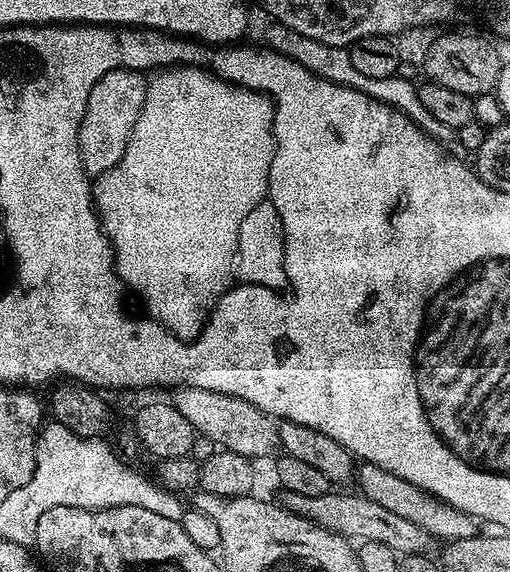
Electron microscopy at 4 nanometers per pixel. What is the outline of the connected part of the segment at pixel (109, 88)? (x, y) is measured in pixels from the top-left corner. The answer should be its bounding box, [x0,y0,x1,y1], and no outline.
[80,68,149,178]

